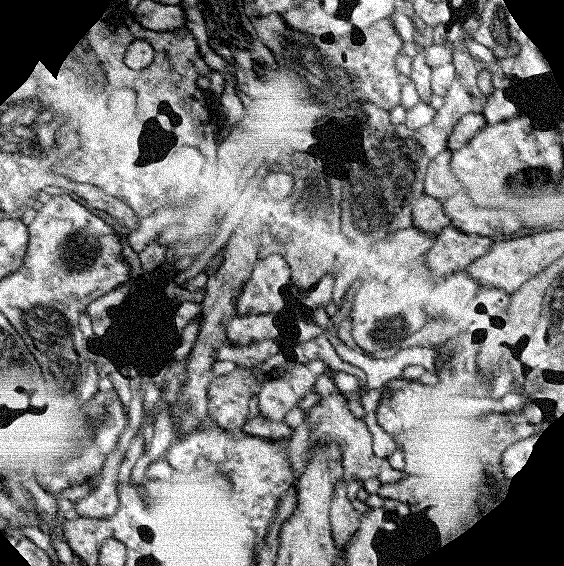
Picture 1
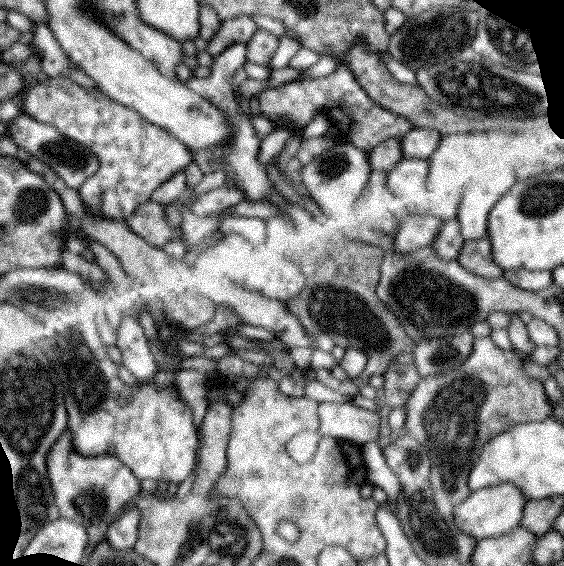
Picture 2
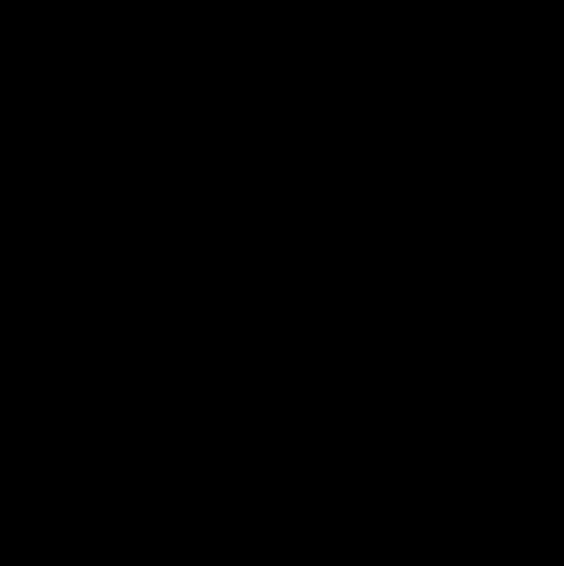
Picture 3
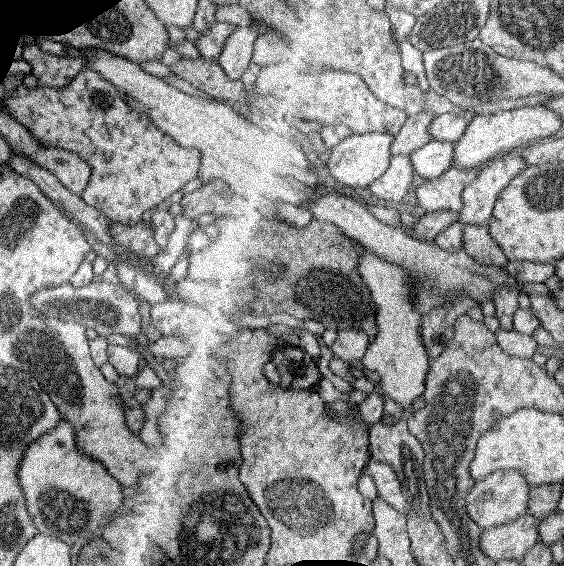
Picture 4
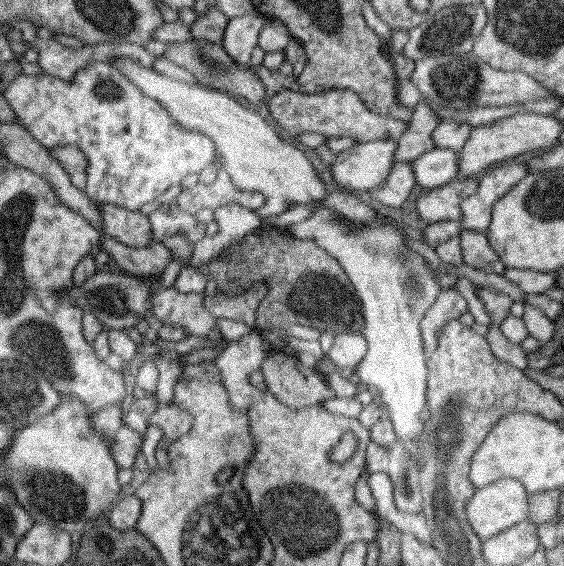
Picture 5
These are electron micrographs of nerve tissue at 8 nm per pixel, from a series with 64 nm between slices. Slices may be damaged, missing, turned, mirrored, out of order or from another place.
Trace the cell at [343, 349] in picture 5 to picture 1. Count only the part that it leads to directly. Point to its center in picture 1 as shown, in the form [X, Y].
[277, 184]

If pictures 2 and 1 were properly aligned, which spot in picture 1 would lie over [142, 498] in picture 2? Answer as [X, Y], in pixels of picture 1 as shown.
[17, 214]

